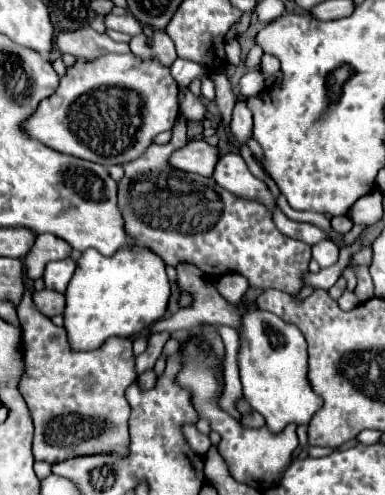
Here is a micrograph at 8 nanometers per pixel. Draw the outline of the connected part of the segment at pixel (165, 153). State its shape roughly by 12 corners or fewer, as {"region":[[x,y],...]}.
{"region":[[168,144],[124,164],[124,232],[212,284],[298,294],[310,246],[262,204],[172,168]]}

